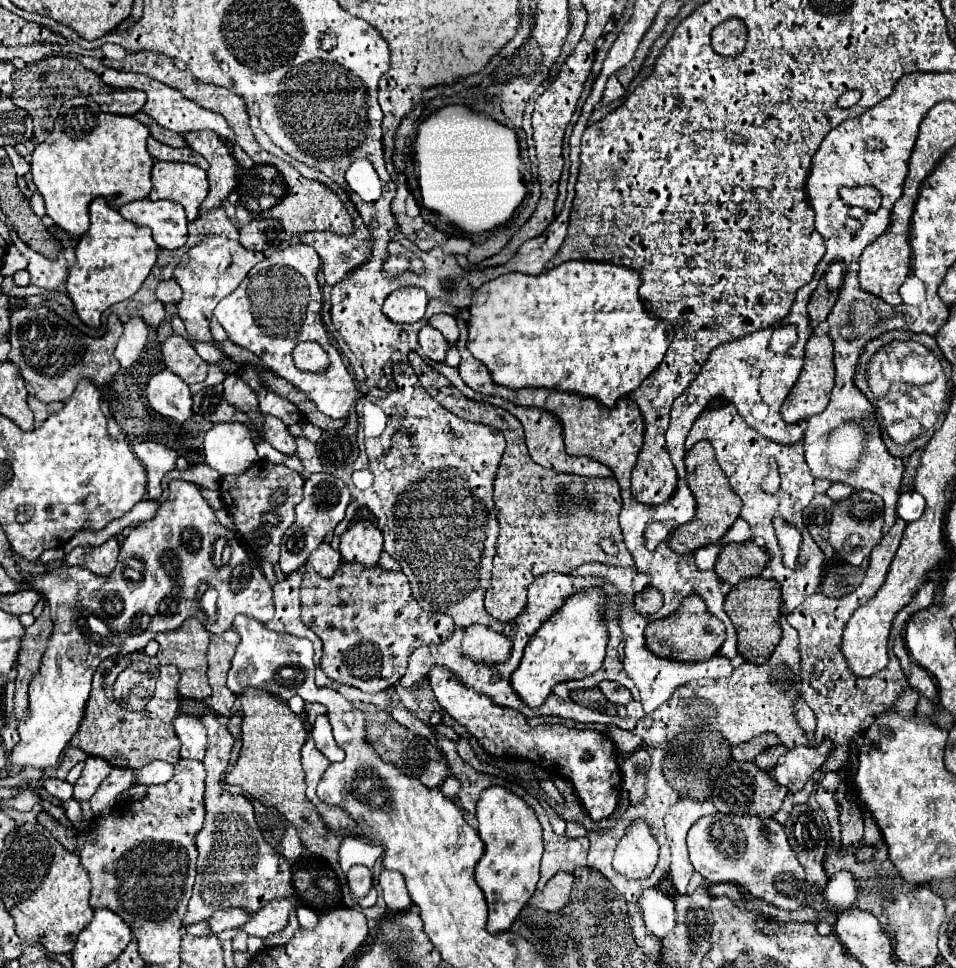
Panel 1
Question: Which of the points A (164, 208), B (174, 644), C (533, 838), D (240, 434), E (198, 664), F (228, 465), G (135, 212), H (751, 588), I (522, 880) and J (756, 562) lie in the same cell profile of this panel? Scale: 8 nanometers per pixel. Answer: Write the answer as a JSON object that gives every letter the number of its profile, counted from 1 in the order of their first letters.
{"A":1,"B":2,"C":3,"D":4,"E":2,"F":4,"G":1,"H":5,"I":3,"J":6}

